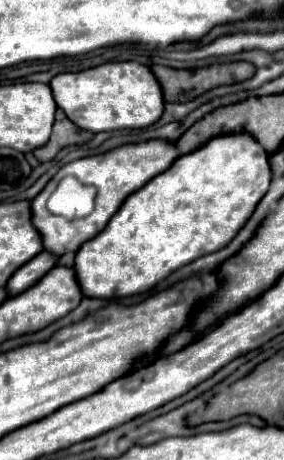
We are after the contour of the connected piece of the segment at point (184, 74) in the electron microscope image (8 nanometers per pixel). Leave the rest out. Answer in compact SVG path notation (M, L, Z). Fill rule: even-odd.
M247 61L239 63L215 63L211 67L195 69L195 71L179 71L163 65L153 65L151 67L153 75L163 87L165 101L169 103L181 103L181 101L191 101L209 89L221 87L221 85L233 85L247 81L255 75L255 67Z

